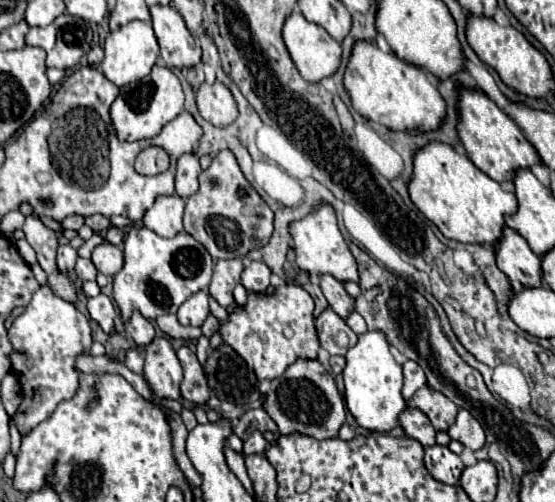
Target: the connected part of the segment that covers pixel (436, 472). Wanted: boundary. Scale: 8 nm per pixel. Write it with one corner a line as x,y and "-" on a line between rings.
439,444
425,448
423,462
435,480
443,484
451,484
451,486
459,482
459,476
465,468
457,454
453,454
447,446
439,446

